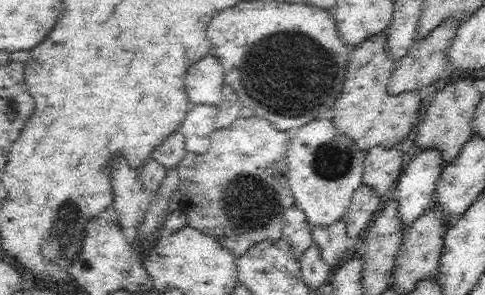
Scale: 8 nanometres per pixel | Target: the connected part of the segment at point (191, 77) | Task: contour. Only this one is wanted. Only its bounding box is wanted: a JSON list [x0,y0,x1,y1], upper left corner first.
[184,52,225,105]

